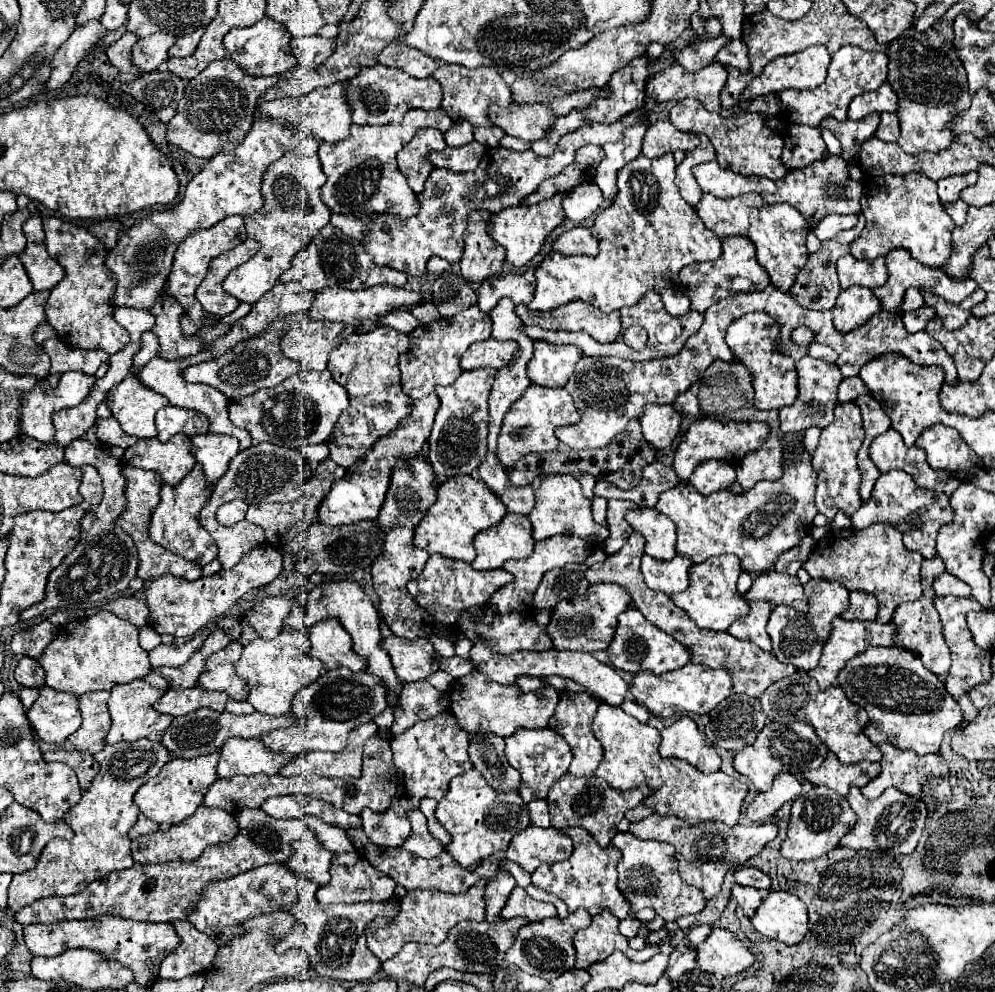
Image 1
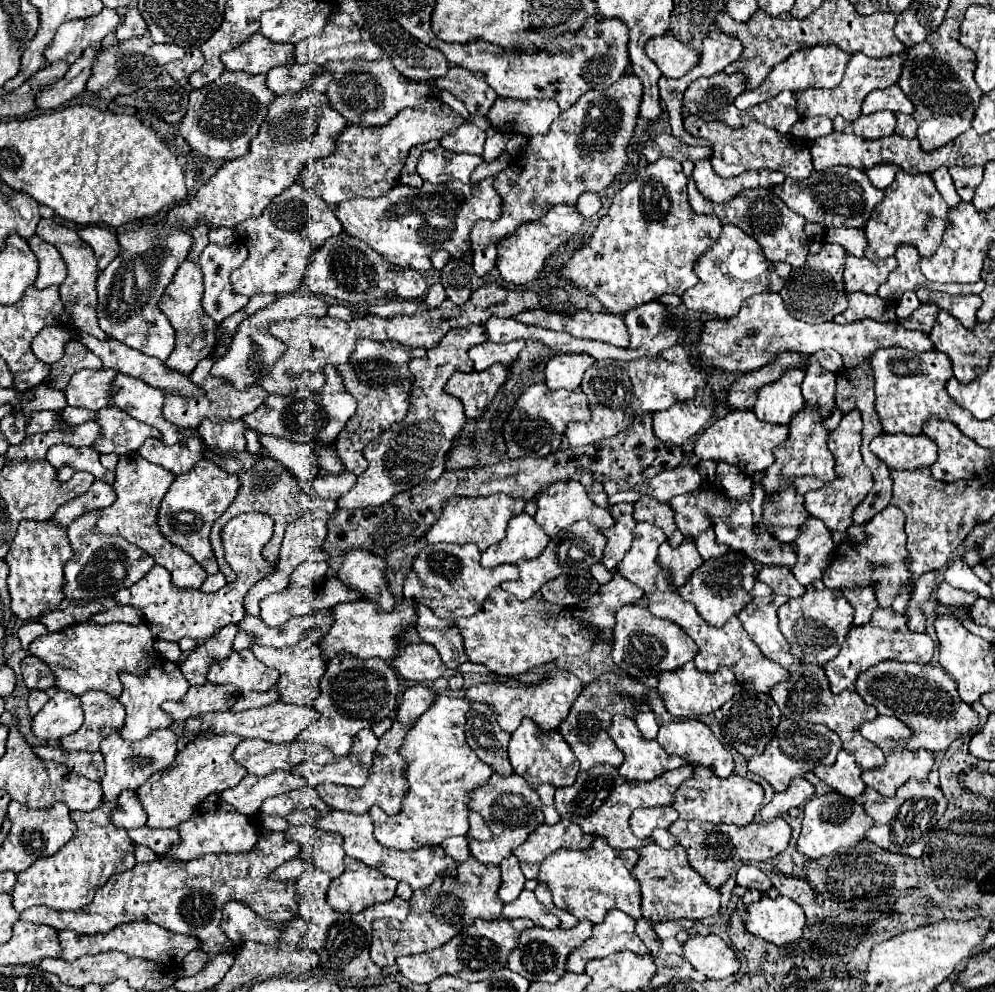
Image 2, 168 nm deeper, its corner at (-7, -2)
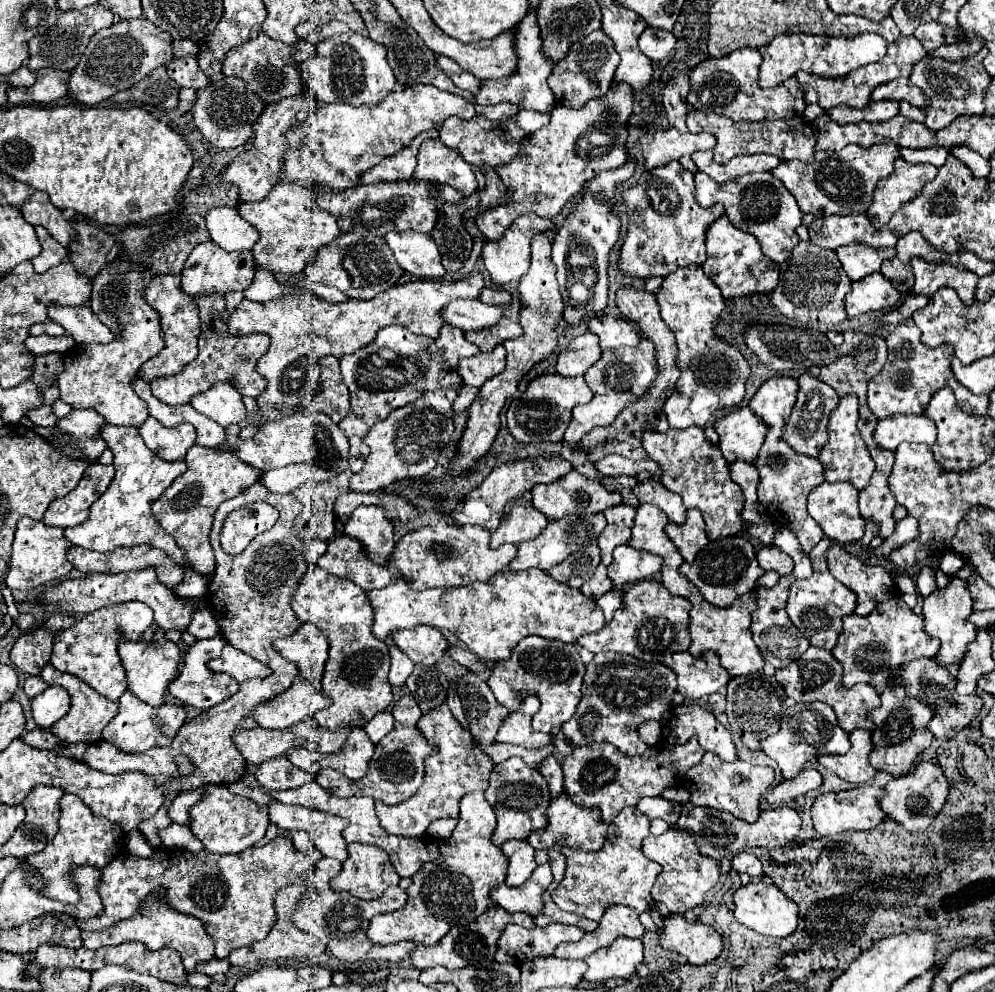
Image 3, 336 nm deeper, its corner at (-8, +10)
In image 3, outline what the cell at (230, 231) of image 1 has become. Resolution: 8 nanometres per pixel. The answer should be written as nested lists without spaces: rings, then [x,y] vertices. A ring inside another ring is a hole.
[[[153,276],[149,286],[145,288],[145,302],[157,310],[159,320],[161,320],[161,330],[163,330],[163,350],[159,354],[155,354],[153,358],[149,358],[141,370],[139,370],[139,378],[151,382],[153,378],[159,376],[173,376],[177,372],[181,372],[185,368],[185,364],[189,364],[195,356],[197,356],[197,336],[201,332],[201,322],[199,322],[199,310],[193,302],[193,298],[185,292],[179,290],[181,282],[179,276]]]

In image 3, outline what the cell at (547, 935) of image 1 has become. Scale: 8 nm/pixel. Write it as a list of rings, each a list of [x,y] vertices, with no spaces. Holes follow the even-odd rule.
[[[515,924],[505,926],[497,940],[495,962],[519,964],[535,956],[551,956],[561,942],[577,942],[585,932],[577,926],[549,924],[545,928],[521,928]]]

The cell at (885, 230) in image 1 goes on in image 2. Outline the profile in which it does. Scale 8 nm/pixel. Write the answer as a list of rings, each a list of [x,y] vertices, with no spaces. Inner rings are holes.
[[[898,172],[894,182],[884,190],[884,200],[874,208],[868,218],[864,232],[868,246],[864,256],[868,260],[880,260],[894,256],[900,244],[916,246],[920,256],[930,256],[942,242],[944,230],[948,228],[948,206],[944,206],[944,198],[936,190],[930,174],[906,174]]]

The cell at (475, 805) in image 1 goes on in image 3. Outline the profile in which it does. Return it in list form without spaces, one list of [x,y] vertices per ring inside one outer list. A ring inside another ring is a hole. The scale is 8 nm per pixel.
[[[509,758],[493,768],[489,788],[485,790],[485,798],[497,814],[497,828],[493,834],[493,844],[501,846],[507,840],[525,840],[531,832],[543,830],[547,826],[545,810],[551,800],[551,790],[545,778],[539,774],[537,768],[527,766],[521,758]]]

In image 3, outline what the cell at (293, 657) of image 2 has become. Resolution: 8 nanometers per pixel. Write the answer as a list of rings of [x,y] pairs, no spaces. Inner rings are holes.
[[[303,624],[301,630],[297,630],[293,636],[277,640],[273,648],[283,658],[295,662],[299,674],[307,678],[317,690],[321,690],[321,678],[323,678],[323,666],[327,662],[329,642],[317,626]]]

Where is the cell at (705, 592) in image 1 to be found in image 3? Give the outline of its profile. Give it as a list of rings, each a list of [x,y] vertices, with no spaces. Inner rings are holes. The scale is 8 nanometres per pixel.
[[[739,534],[709,542],[697,554],[693,564],[683,562],[679,566],[679,570],[689,582],[693,582],[697,586],[697,590],[705,596],[707,602],[711,602],[713,606],[719,606],[719,608],[731,606],[735,598],[747,594],[749,590],[753,590],[757,580],[765,574],[765,570],[761,570],[761,566],[757,564],[753,544],[745,536],[739,536]]]

